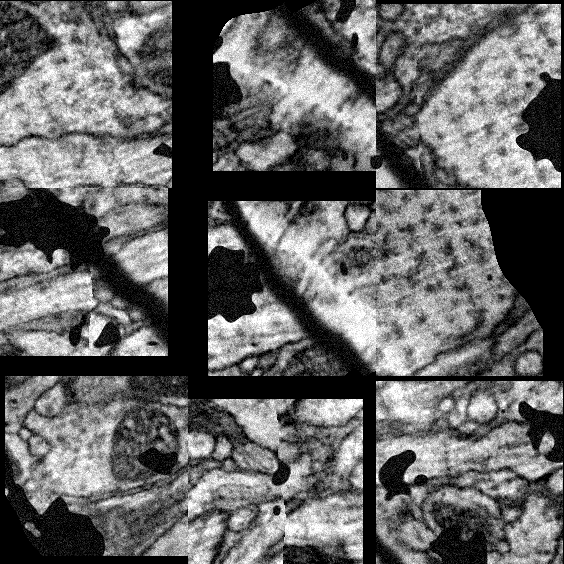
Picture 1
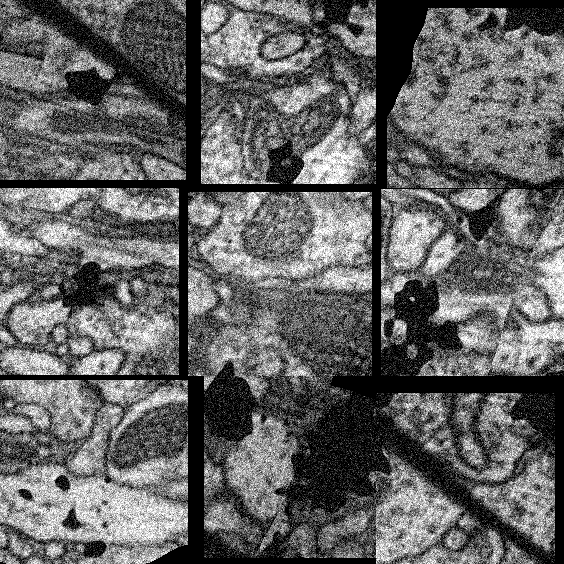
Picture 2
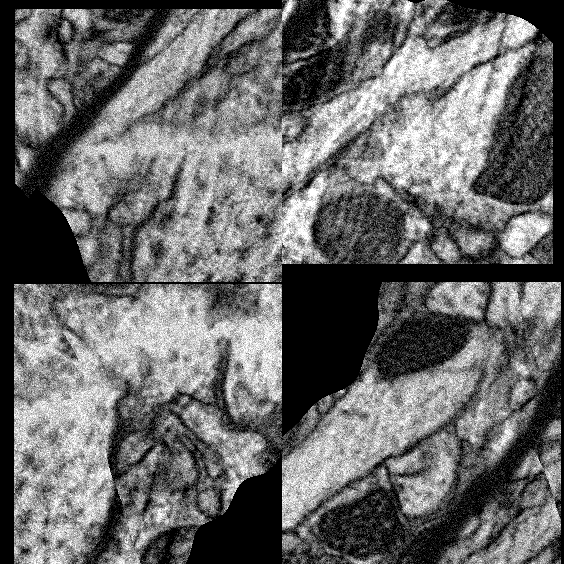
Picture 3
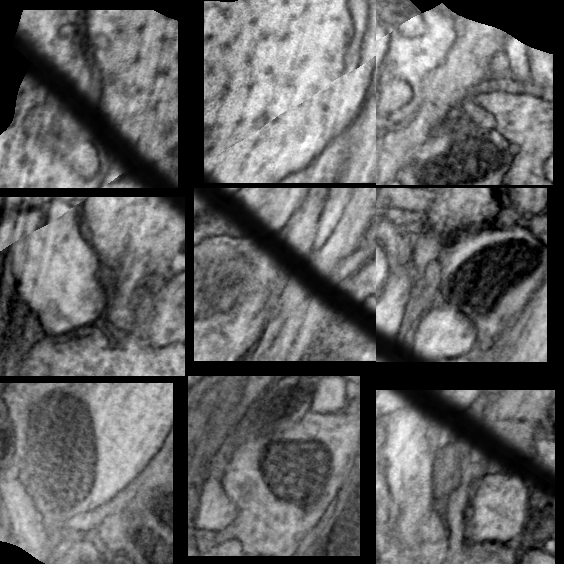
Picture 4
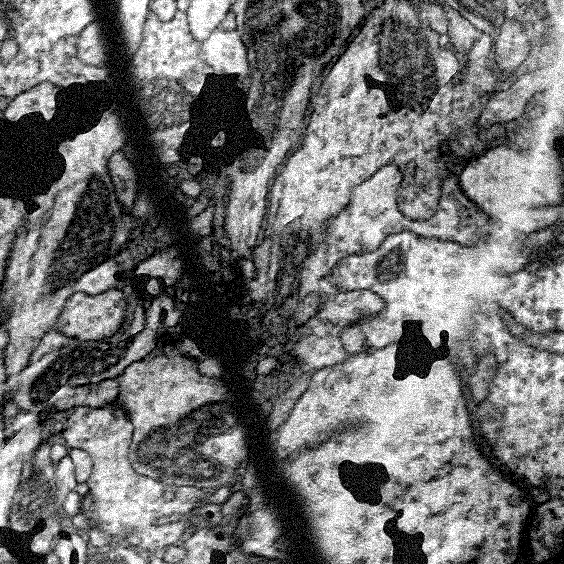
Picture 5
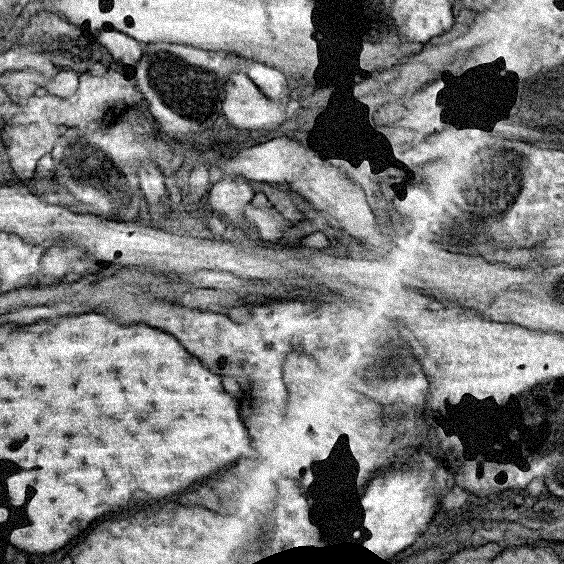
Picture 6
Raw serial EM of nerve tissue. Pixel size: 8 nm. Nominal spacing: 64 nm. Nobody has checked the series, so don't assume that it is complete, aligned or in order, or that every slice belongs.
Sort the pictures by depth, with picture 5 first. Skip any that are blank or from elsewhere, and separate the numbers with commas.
5, 2, 4, 6, 1, 3

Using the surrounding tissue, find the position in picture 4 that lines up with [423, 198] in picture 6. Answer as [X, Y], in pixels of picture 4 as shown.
[332, 406]

